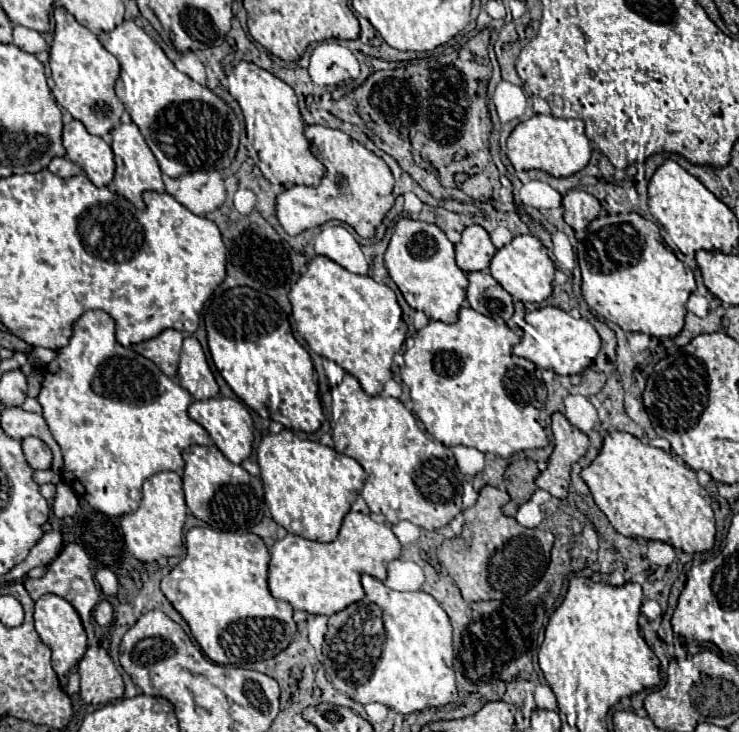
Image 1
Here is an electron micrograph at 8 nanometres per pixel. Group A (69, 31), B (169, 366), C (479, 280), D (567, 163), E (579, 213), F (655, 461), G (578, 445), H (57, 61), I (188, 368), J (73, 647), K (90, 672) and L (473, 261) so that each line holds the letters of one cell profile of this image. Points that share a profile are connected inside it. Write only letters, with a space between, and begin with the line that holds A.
A H
B
C
D
E
F
G
I
J
K
L

